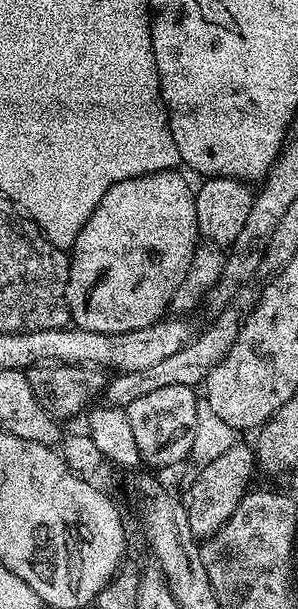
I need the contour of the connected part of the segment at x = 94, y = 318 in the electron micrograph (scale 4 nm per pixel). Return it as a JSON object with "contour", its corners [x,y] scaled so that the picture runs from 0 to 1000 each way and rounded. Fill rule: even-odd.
{"contour":[[[591,279],[527,281],[517,287],[470,287],[426,297],[399,297],[359,310],[352,322],[332,330],[332,337],[305,350],[305,356],[279,369],[265,389],[245,397],[238,407],[238,430],[232,442],[232,473],[218,486],[232,496],[232,516],[242,529],[262,539],[315,544],[319,547],[396,550],[430,544],[483,544],[510,530],[530,529],[557,516],[560,506],[577,499],[587,481],[607,473],[607,465],[638,448],[641,422],[668,404],[668,388],[661,384],[661,358],[654,356],[654,337],[648,323],[651,309],[634,309],[634,300],[614,289],[594,287]]]}

